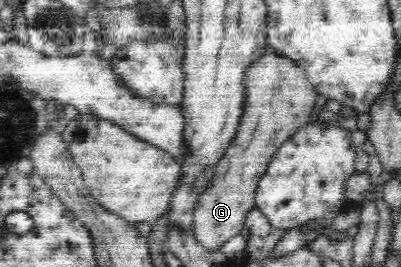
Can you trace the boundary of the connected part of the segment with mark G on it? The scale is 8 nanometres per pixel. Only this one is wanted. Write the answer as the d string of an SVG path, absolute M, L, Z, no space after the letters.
M268 40L261 47L260 54L252 58L244 70L244 80L242 80L244 102L242 102L238 130L220 162L214 167L213 179L205 183L203 193L200 195L199 207L195 210L194 235L206 248L212 250L221 248L231 236L240 234L240 230L245 226L246 212L255 206L259 184L266 176L272 160L285 142L291 141L300 129L308 125L312 110L316 107L317 94L309 83L304 69L298 66L295 60L279 54L267 43Z

